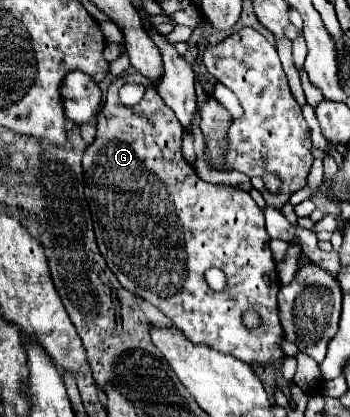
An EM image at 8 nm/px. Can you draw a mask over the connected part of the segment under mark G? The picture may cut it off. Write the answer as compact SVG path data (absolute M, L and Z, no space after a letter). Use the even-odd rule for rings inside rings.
M130 73L130 75L120 75L116 77L110 87L108 87L108 93L106 93L106 99L104 99L104 105L98 113L98 119L96 119L96 139L92 145L88 145L88 149L84 151L84 157L82 157L82 169L84 169L84 187L86 187L86 203L90 207L90 215L92 215L92 221L94 221L94 233L96 233L96 241L98 241L98 249L102 251L102 257L106 259L110 271L118 277L118 281L122 283L122 287L126 287L128 291L132 291L134 295L140 295L142 299L146 299L148 303L152 303L154 307L158 307L190 341L194 343L206 343L210 347L214 347L216 351L222 351L222 353L230 353L246 363L268 363L272 359L280 359L284 357L282 349L280 349L280 341L284 339L282 337L282 325L280 325L280 319L278 319L278 305L276 305L276 295L278 295L278 289L280 289L280 281L278 281L278 273L276 273L276 261L272 257L272 251L268 247L268 233L266 233L266 227L264 227L264 213L262 209L254 203L254 199L250 197L250 193L242 191L242 189L236 189L236 187L228 187L228 185L212 185L212 183L206 183L202 181L196 173L194 173L194 167L184 159L182 155L182 125L178 123L174 111L170 111L164 103L162 103L162 97L158 95L158 91L154 87L148 85L146 79L142 79L142 75L138 73ZM126 83L140 83L146 87L146 95L142 97L142 101L138 105L132 105L132 107L126 107L120 103L118 99L118 89ZM210 267L216 267L220 271L226 273L226 289L224 291L214 291L208 287L208 283L204 281L204 271L210 269ZM246 311L256 311L260 315L260 325L262 327L256 327L256 329L248 329L244 323L242 323L242 315Z

